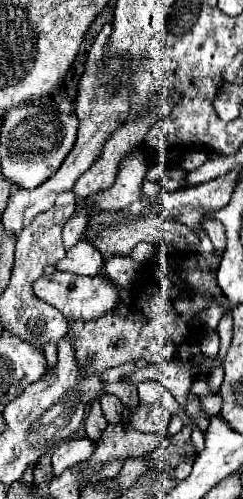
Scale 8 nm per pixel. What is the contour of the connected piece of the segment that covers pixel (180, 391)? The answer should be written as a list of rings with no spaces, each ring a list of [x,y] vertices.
[[[173,360],[173,362],[165,362],[165,364],[151,364],[143,370],[133,370],[131,374],[123,376],[121,382],[129,382],[129,384],[139,384],[143,380],[159,380],[169,394],[179,402],[179,406],[185,410],[187,408],[187,392],[191,388],[191,366],[187,362],[181,360]]]

